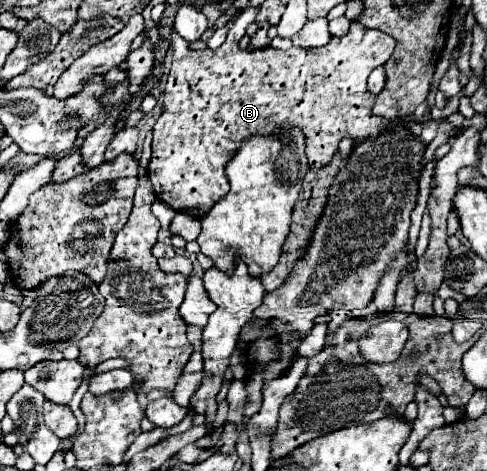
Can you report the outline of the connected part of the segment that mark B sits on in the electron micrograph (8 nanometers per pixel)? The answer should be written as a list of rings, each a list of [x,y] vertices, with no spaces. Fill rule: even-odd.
[[[353,22],[347,36],[331,38],[329,44],[315,50],[295,48],[295,54],[239,54],[239,40],[239,24],[229,28],[225,44],[217,50],[189,50],[189,44],[181,40],[179,34],[171,34],[173,64],[167,76],[163,112],[153,128],[153,156],[147,174],[151,176],[153,190],[161,202],[195,218],[203,218],[209,208],[229,192],[225,166],[251,136],[283,136],[291,128],[299,128],[305,136],[309,168],[319,170],[331,162],[343,138],[361,144],[369,138],[377,138],[383,130],[393,130],[397,126],[397,120],[387,120],[371,112],[377,96],[367,90],[367,74],[377,66],[383,66],[395,50],[395,40],[389,34]]]

